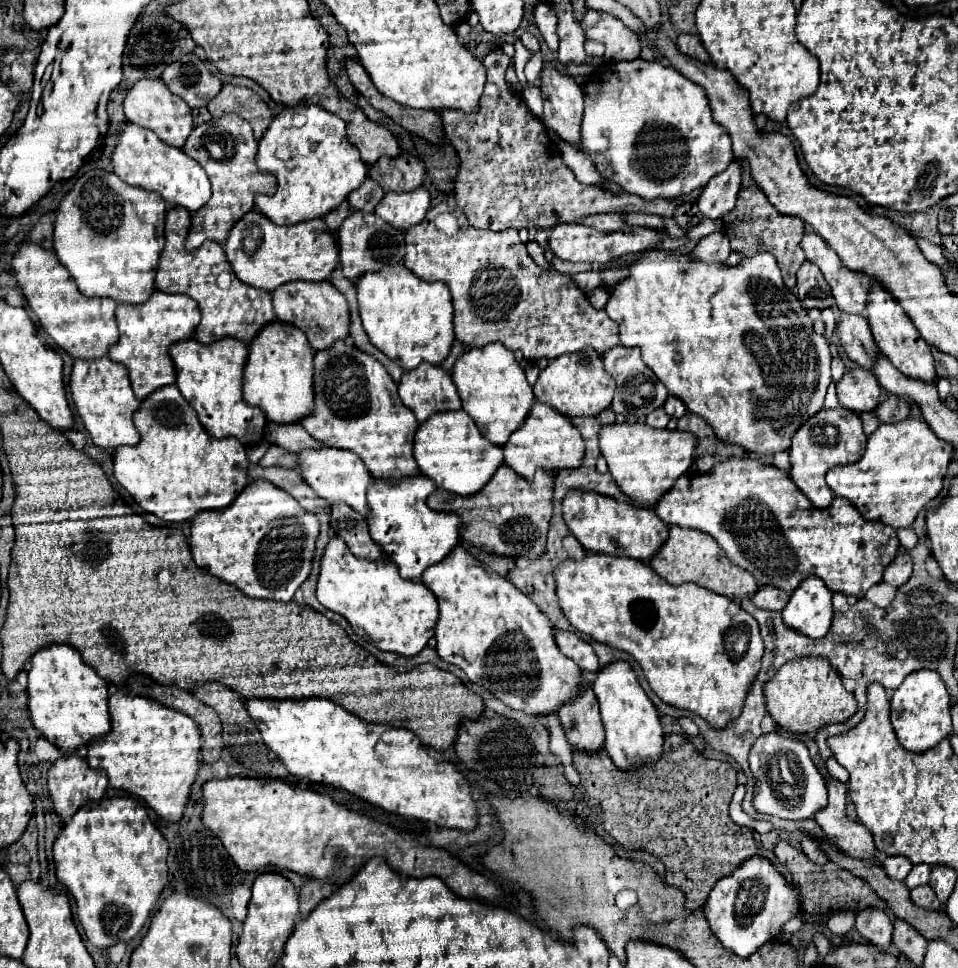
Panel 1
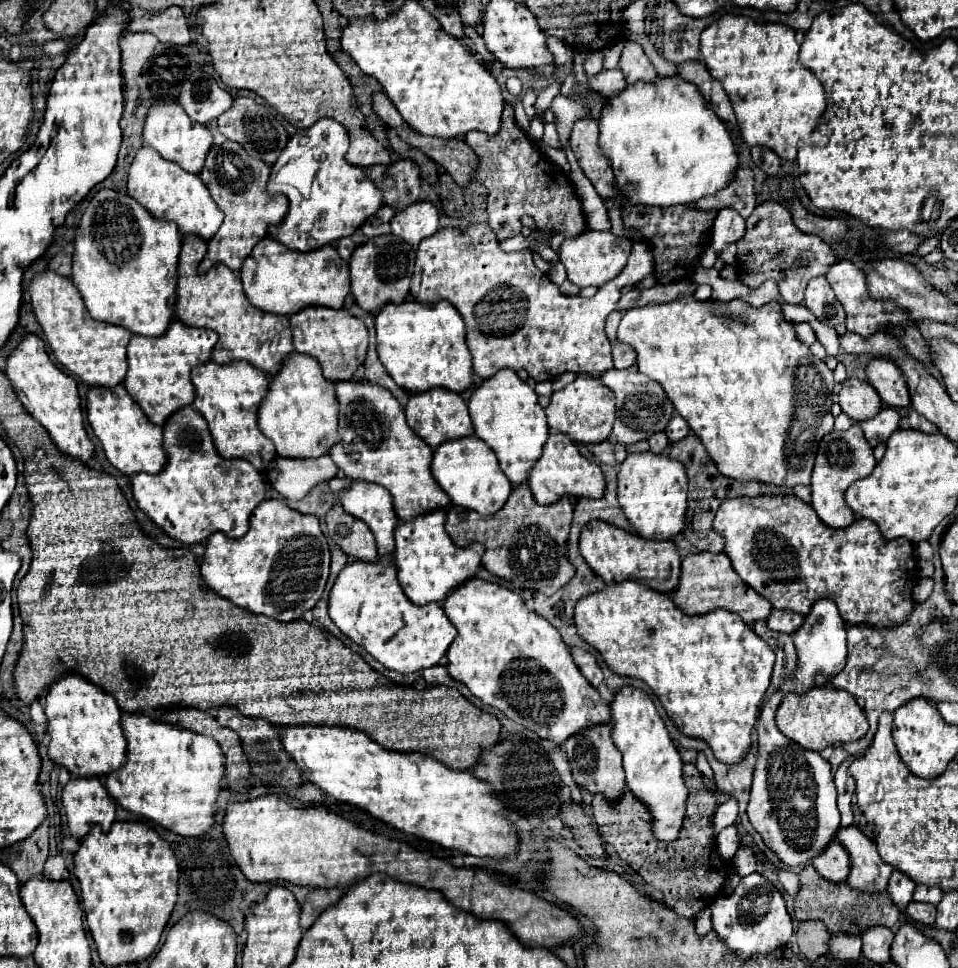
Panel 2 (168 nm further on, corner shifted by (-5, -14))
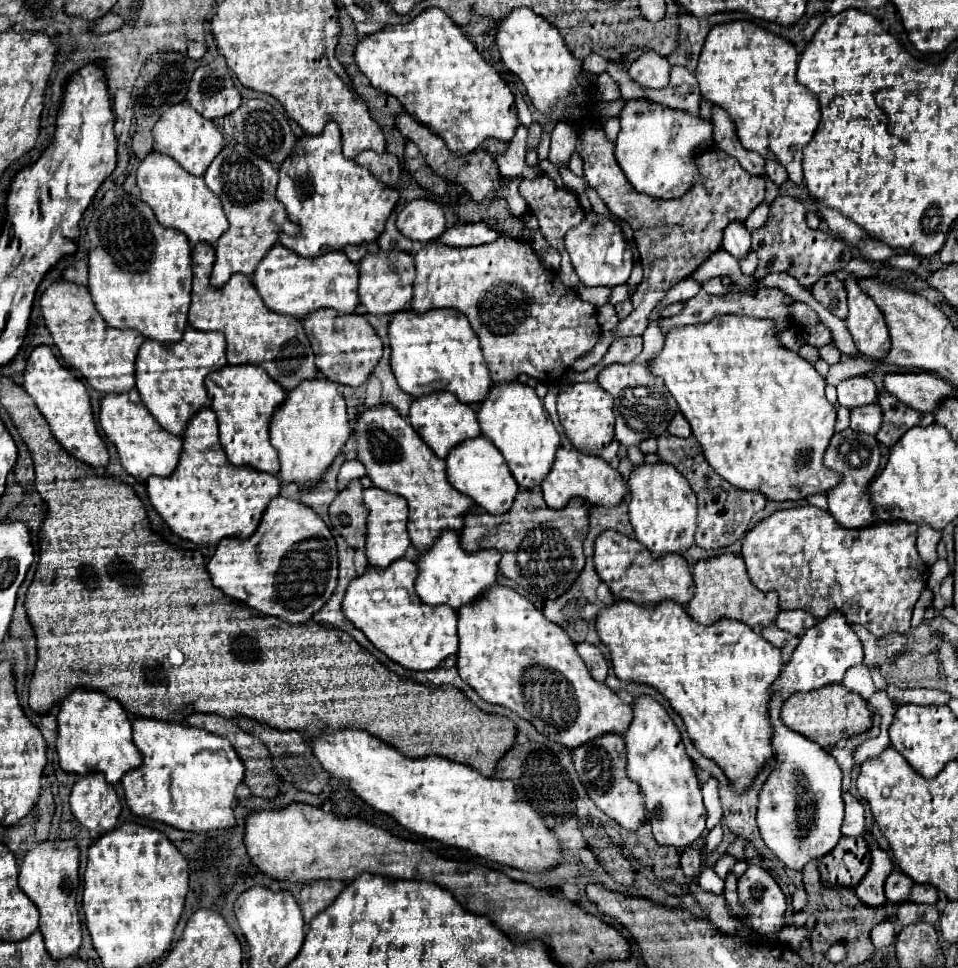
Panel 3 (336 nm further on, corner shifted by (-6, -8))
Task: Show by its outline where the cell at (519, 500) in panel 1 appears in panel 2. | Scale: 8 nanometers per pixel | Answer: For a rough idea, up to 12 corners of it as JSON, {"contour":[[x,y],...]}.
{"contour":[[513,487],[485,521],[451,507],[459,547],[519,589],[555,593],[573,577],[573,499],[539,505]]}

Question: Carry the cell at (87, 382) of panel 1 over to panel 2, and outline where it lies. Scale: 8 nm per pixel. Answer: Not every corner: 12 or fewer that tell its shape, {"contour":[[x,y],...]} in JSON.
{"contour":[[123,385],[89,387],[87,421],[121,473],[165,465],[163,427]]}

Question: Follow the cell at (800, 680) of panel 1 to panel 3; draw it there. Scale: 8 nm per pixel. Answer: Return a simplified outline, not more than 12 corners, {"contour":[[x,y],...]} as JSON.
{"contour":[[840,683],[792,693],[784,725],[820,747],[872,727],[868,703]]}

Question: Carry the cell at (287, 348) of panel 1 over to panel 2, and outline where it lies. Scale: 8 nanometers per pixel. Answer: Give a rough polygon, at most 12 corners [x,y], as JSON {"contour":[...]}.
{"contour":[[293,353],[257,423],[283,457],[337,443],[335,387]]}

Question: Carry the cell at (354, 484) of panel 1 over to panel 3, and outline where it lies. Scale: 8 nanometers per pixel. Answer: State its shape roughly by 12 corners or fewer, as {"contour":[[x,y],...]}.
{"contour":[[364,489],[368,567],[386,569],[410,547],[408,505]]}

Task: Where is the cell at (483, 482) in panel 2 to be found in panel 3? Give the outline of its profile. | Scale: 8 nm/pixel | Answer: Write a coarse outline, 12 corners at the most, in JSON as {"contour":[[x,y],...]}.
{"contour":[[480,435],[446,457],[448,481],[488,513],[512,507],[518,483]]}

